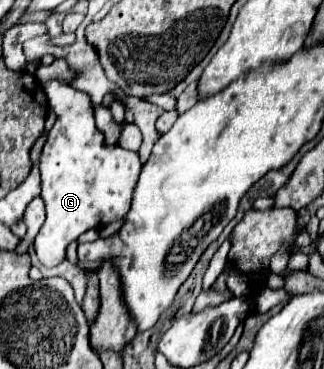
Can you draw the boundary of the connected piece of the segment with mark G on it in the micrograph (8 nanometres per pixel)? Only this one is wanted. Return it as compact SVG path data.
M48 81L42 87L50 99L56 123L40 155L46 221L36 235L34 249L42 265L56 267L64 261L66 247L82 233L124 219L142 161L136 151L104 143L104 135L94 125L94 105L88 93L62 81Z

